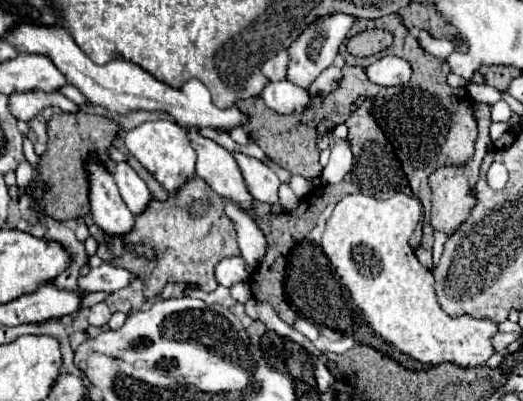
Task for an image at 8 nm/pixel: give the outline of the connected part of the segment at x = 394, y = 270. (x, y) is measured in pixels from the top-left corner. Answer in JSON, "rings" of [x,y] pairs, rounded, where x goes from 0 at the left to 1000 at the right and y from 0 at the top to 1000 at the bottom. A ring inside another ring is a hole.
{"rings":[[[761,479],[746,499],[719,499],[700,484],[669,484],[642,509],[635,539],[623,554],[612,613],[631,658],[639,663],[642,683],[650,688],[654,708],[665,718],[673,753],[688,768],[692,793],[723,838],[730,838],[730,848],[738,848],[757,873],[780,883],[784,893],[807,908],[834,913],[845,903],[864,903],[880,918],[922,913],[945,883],[941,838],[952,828],[952,808],[941,803],[937,793],[918,793],[918,798],[902,788],[860,793],[841,768],[830,733],[826,678],[799,653],[792,623],[780,608],[788,579],[803,559],[803,544],[807,544],[807,514],[795,489],[776,489]]]}

